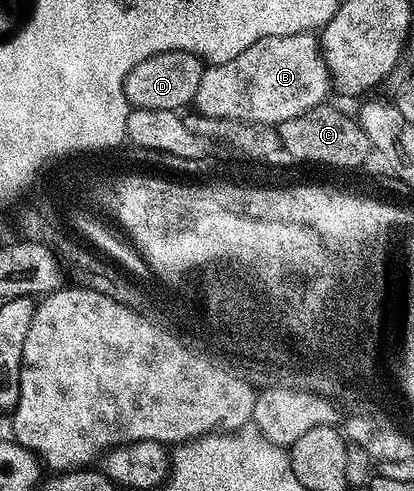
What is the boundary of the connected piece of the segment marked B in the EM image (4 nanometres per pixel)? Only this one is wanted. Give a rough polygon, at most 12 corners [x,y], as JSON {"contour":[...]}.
{"contour":[[308,33],[254,41],[200,72],[194,107],[279,125],[323,104]]}

